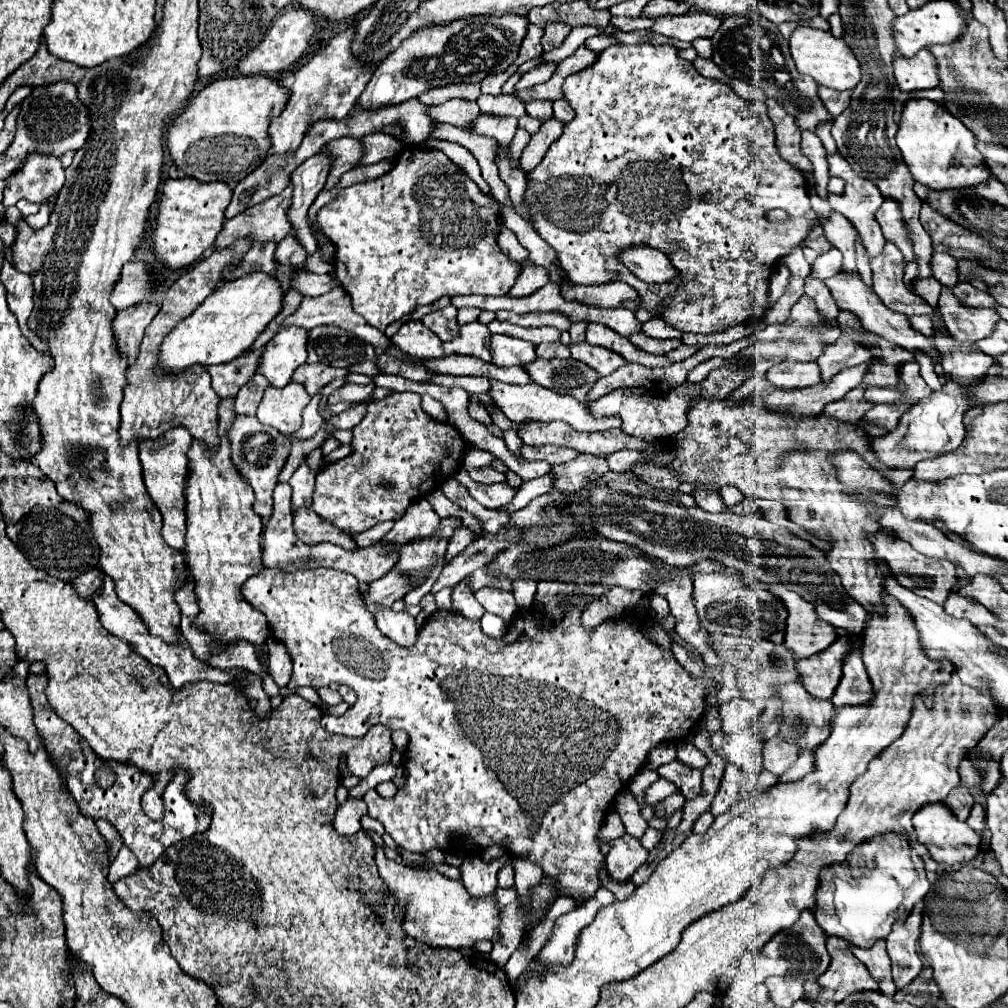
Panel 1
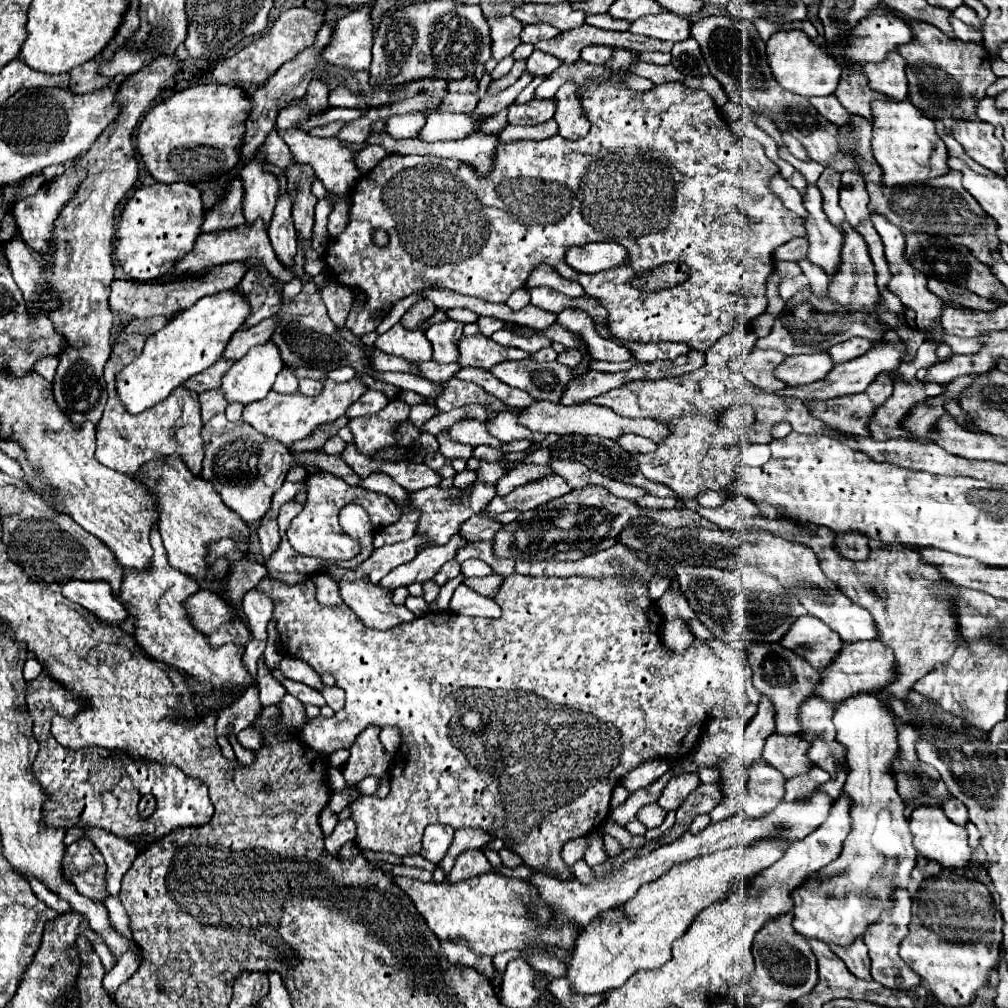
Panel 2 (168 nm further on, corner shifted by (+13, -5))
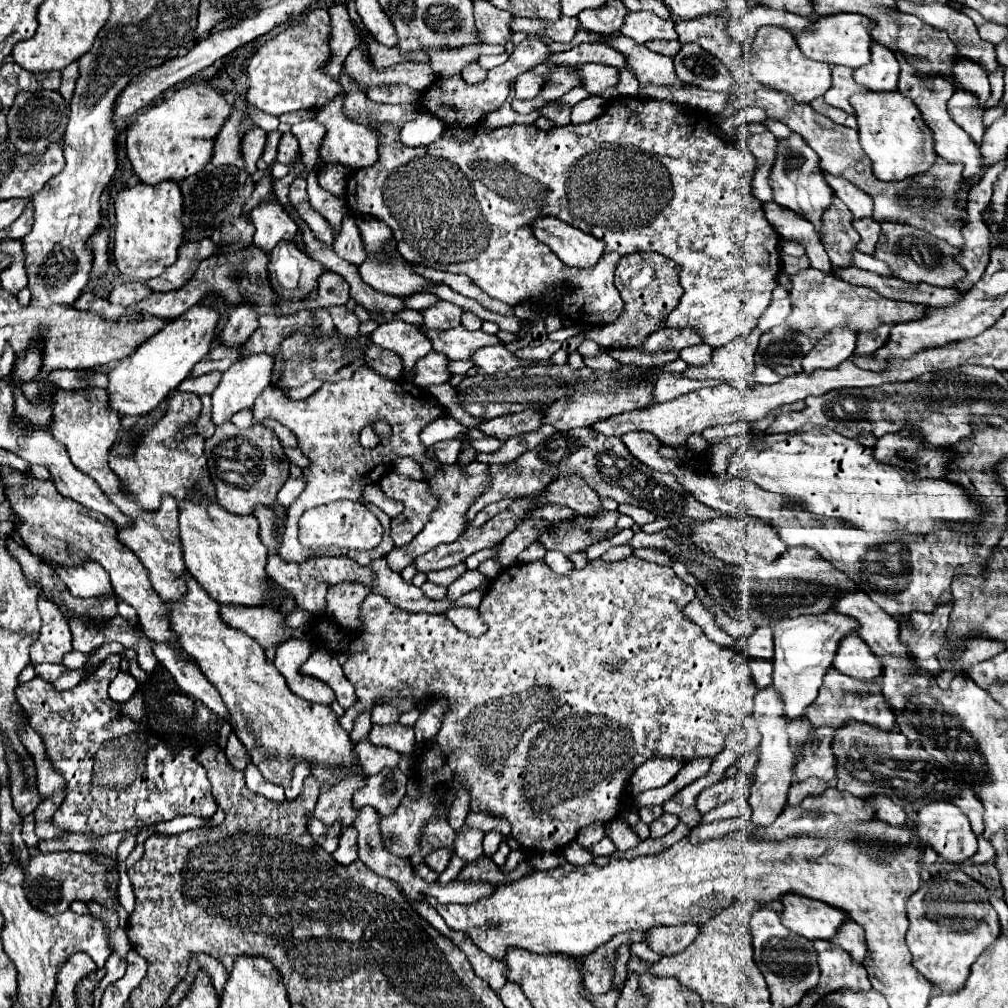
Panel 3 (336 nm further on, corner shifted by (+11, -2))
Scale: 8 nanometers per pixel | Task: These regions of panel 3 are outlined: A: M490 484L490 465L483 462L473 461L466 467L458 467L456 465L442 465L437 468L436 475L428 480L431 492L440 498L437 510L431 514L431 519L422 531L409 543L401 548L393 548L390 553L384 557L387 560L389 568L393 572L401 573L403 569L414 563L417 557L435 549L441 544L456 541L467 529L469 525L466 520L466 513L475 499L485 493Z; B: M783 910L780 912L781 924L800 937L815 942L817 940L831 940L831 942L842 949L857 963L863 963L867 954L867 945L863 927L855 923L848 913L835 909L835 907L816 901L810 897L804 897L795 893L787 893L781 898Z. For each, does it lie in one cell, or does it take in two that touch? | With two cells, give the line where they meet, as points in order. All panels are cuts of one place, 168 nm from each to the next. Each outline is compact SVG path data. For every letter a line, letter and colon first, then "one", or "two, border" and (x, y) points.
A: one
B: two, border (849, 918), (838, 929), (829, 939)

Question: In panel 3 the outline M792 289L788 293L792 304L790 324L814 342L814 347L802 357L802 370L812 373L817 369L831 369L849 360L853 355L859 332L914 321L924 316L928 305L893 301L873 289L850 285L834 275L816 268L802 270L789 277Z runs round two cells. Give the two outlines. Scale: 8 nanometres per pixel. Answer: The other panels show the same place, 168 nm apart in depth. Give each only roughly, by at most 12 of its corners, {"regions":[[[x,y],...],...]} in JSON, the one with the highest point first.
{"regions":[[[816,268],[788,278],[793,330],[820,341],[914,321],[928,305],[886,299]],[[832,327],[802,357],[802,370],[831,369],[853,355],[859,332]]]}

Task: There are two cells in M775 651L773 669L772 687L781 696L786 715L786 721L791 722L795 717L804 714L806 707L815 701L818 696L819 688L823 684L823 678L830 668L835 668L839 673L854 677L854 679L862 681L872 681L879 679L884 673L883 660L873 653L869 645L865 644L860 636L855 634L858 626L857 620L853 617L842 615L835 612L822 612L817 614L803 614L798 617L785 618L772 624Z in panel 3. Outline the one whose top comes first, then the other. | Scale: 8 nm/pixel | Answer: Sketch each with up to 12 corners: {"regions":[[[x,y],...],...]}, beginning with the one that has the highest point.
{"regions":[[[832,610],[781,619],[772,687],[791,722],[815,701],[858,622]],[[855,632],[840,642],[832,668],[879,679],[883,660]]]}

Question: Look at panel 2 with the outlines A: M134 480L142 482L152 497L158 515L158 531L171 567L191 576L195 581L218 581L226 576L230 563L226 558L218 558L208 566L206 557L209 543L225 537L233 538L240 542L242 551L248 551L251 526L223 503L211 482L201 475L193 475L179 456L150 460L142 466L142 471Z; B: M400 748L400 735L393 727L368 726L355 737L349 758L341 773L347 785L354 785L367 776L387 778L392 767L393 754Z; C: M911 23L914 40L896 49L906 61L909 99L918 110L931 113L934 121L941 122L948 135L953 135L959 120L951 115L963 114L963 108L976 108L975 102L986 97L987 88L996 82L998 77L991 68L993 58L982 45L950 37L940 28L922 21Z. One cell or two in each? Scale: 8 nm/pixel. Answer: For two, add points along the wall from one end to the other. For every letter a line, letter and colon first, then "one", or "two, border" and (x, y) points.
A: one
B: two, border (382, 729), (378, 734), (378, 740), (382, 747), (392, 755)
C: one

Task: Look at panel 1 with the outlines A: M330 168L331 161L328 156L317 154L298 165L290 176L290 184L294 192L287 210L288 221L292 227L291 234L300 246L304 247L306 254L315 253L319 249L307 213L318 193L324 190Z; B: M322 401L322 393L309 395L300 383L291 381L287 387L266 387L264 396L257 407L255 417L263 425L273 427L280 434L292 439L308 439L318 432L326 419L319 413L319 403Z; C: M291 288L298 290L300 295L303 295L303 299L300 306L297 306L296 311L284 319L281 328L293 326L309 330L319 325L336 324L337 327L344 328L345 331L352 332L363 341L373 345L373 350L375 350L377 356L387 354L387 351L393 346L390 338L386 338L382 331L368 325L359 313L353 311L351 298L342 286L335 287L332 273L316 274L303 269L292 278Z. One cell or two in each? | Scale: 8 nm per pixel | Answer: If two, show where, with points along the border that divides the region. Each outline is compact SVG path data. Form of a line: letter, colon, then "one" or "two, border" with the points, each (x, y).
A: one
B: two, border (311, 396), (301, 412), (301, 426), (289, 436)
C: two, border (335, 287), (318, 296), (303, 298)

